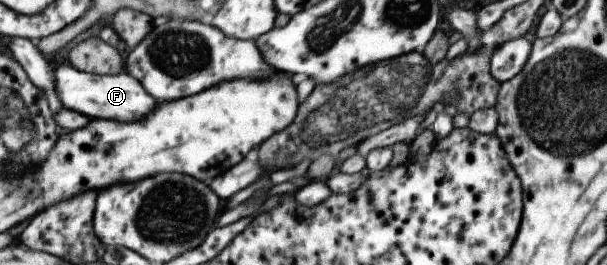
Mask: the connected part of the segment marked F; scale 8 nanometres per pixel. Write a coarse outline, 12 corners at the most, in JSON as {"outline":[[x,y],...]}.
{"outline":[[52,72],[62,107],[131,123],[155,99],[127,72]]}

